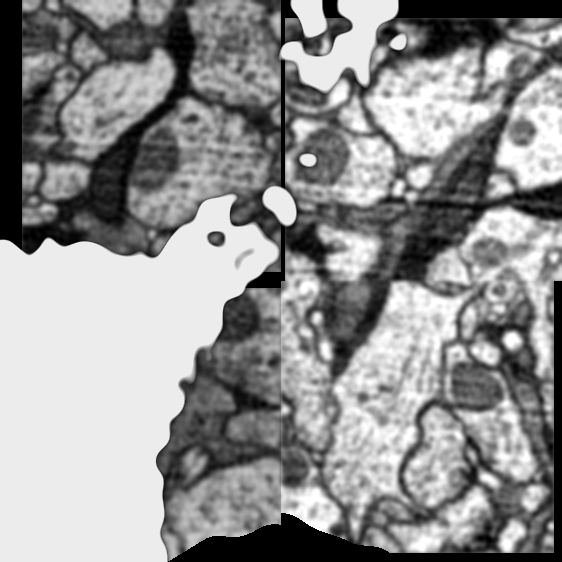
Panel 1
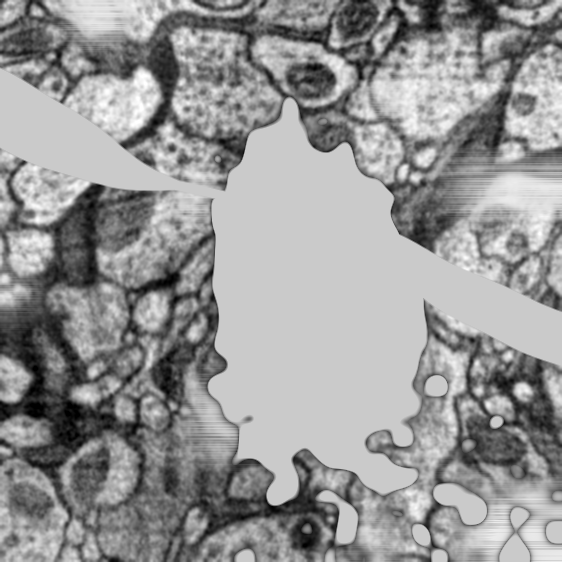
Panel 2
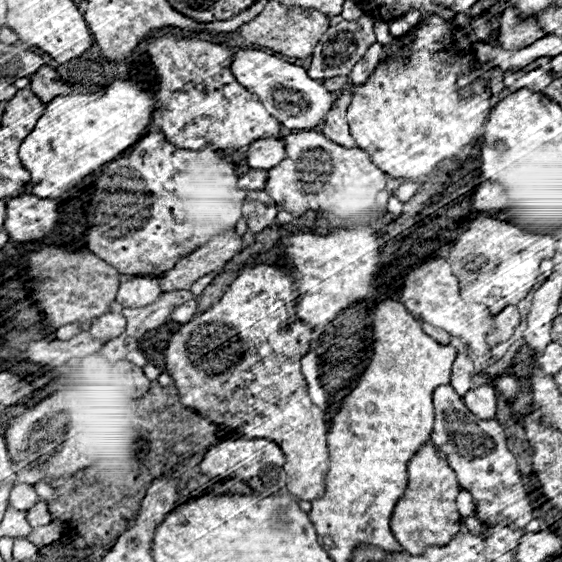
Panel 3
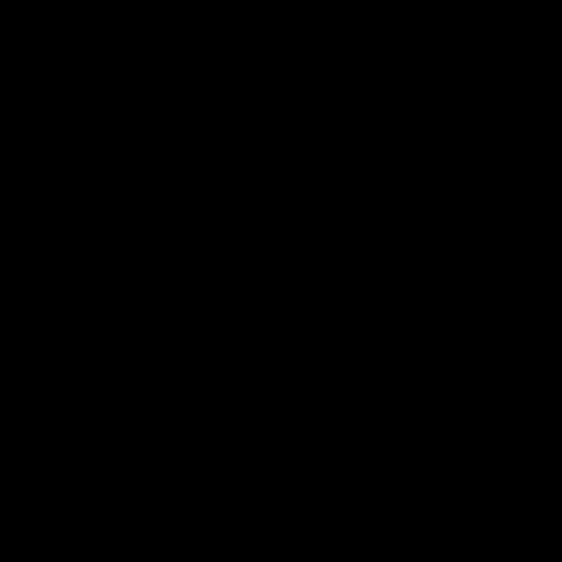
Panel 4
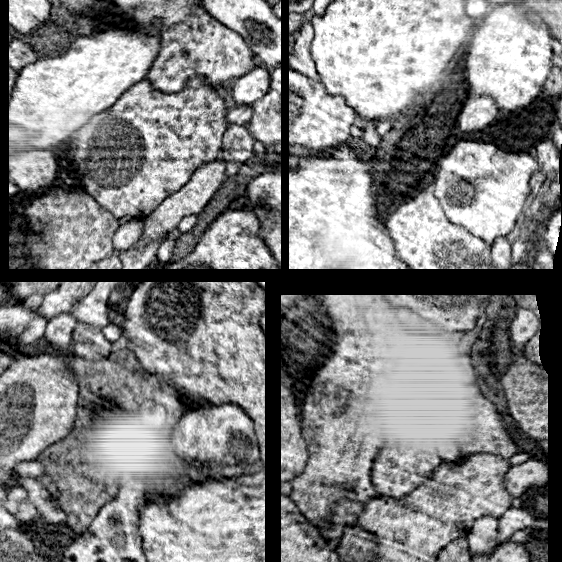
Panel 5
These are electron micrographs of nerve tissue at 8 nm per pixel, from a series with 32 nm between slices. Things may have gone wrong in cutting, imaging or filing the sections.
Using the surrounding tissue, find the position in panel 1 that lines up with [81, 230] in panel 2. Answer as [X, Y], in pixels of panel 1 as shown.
[116, 168]

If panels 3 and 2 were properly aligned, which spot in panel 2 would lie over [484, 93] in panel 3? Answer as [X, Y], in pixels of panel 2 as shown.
[510, 53]

